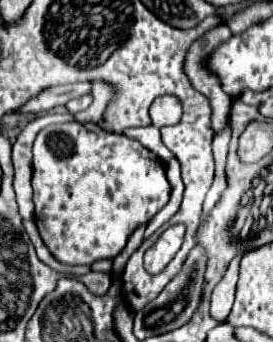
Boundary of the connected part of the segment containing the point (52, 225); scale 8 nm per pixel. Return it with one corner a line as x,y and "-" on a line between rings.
52,124
38,132
34,142
34,204
36,226
44,244
56,260
64,264
92,264
96,260
114,258
122,252
128,236
146,224
170,198
164,162
140,142
102,130
98,124

